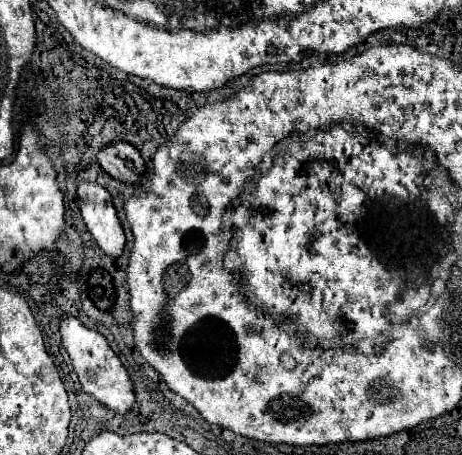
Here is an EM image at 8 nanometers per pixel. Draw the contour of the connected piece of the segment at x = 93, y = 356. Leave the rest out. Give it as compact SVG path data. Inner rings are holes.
M64 318L60 324L60 334L62 334L62 344L64 344L68 356L72 358L74 370L78 374L78 380L80 380L84 392L94 396L98 402L106 404L108 408L112 408L120 414L126 414L134 402L132 382L128 378L126 368L122 366L118 356L108 346L106 338L102 334L86 328L78 318Z

